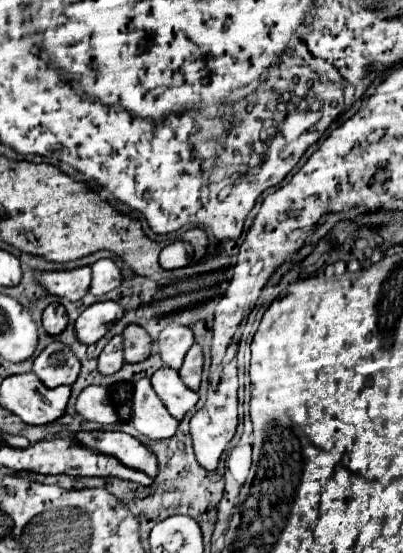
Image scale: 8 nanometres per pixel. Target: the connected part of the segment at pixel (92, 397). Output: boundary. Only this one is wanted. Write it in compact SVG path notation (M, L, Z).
M87 386L75 402L75 410L79 416L83 416L89 422L99 422L99 424L115 424L117 412L109 404L107 398L107 388L103 386Z

